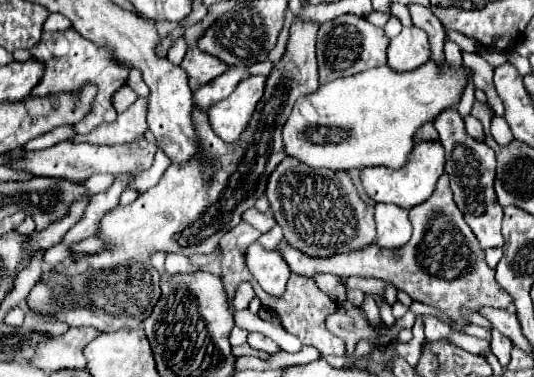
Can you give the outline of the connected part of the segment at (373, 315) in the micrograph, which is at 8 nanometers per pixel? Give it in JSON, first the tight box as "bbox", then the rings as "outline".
{"bbox":[361,297,381,323],"outline":[[[365,297],[361,309],[365,311],[369,323],[377,323],[377,321],[381,321],[381,319],[379,319],[379,309],[377,309],[377,305],[375,305],[375,301],[373,301],[371,297]]]}

